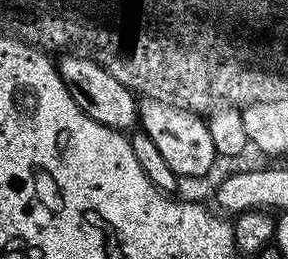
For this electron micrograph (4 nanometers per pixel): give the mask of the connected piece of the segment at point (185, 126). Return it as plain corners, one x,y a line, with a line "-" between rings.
144,98
139,103
138,120
141,122
141,130
153,137
153,145
157,145
161,157
165,157
169,164
169,169
173,169
173,173
184,180
209,174
211,166
217,162
213,137
209,137
207,120
202,114
183,111
166,100

